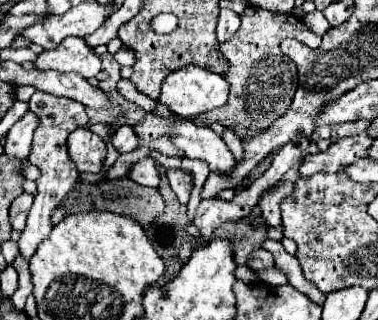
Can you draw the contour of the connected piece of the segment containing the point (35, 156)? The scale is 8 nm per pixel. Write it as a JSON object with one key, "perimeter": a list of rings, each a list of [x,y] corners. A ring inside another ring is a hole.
{"perimeter":[[[43,91],[33,93],[33,97],[29,99],[29,111],[33,111],[39,117],[39,125],[35,129],[33,147],[31,147],[31,153],[29,153],[27,161],[39,167],[41,177],[35,181],[37,183],[35,203],[29,211],[27,227],[21,231],[21,239],[19,239],[19,253],[25,261],[29,261],[33,257],[33,253],[37,251],[37,245],[41,241],[45,241],[45,237],[49,237],[49,233],[53,229],[51,213],[57,209],[59,201],[71,191],[71,187],[79,179],[79,171],[75,169],[73,161],[67,155],[67,137],[77,127],[87,127],[89,125],[89,117],[87,117],[83,105],[79,105],[73,99],[61,99],[61,97],[43,93]]]}

